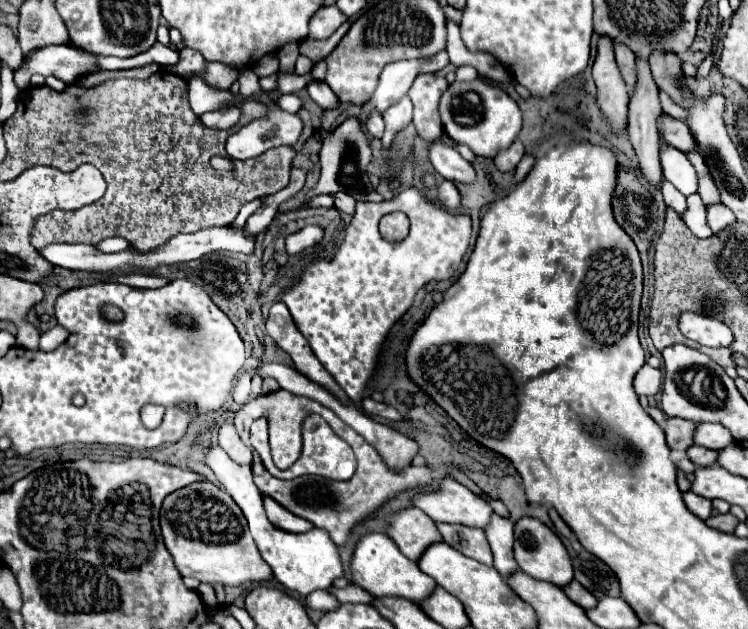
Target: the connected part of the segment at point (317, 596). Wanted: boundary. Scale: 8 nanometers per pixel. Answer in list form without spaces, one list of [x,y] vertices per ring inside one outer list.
[[[316,590],[316,592],[312,592],[308,596],[308,606],[314,608],[314,610],[320,610],[320,612],[332,612],[340,604],[338,604],[338,600],[328,590]]]

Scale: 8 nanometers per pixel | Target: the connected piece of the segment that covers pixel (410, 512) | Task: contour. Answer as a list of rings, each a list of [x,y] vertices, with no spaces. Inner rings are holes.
[[[406,508],[392,514],[386,520],[386,534],[410,560],[418,560],[424,548],[442,540],[436,524],[418,508]]]

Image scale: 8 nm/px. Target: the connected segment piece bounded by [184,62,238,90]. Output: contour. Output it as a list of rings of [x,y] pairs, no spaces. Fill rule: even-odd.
[[[206,62],[206,70],[204,74],[184,74],[186,80],[190,78],[202,78],[208,86],[216,88],[216,90],[228,90],[234,82],[236,82],[236,70],[232,70],[230,66],[226,64],[220,64],[220,62]]]

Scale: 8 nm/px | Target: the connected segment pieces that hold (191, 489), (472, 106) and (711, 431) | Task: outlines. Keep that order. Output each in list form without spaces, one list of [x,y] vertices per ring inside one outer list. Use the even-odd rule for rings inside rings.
[[[196,482],[168,494],[160,510],[160,528],[174,566],[182,576],[224,586],[266,582],[272,578],[272,570],[258,554],[258,548],[248,532],[244,514],[224,490],[210,482]]]
[[[480,78],[472,82],[456,80],[440,98],[438,108],[442,116],[442,128],[456,144],[466,144],[476,156],[494,158],[494,166],[500,172],[512,172],[518,166],[524,156],[524,146],[520,140],[516,140],[522,128],[522,114],[518,104],[502,88]],[[470,94],[474,94],[474,98],[470,98]]]
[[[700,422],[700,424],[696,424],[694,444],[710,448],[710,450],[722,450],[732,444],[732,434],[722,424]]]

